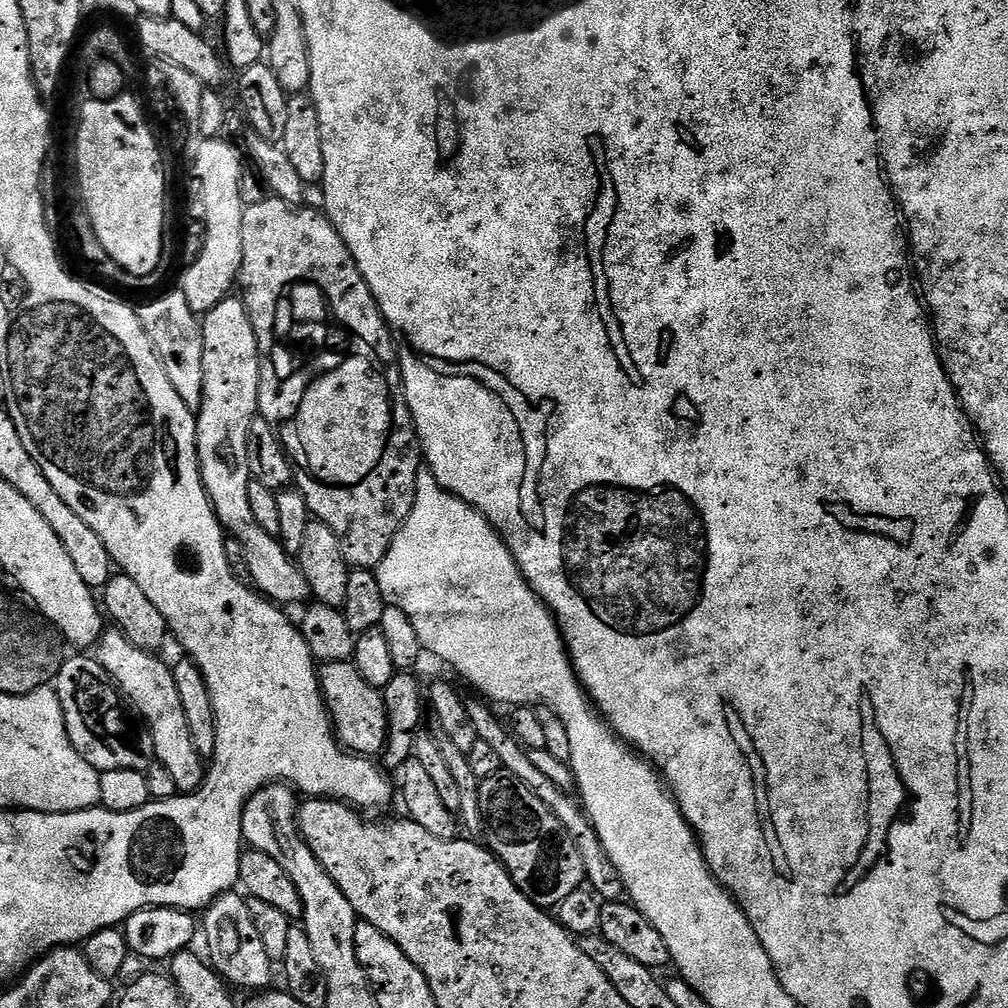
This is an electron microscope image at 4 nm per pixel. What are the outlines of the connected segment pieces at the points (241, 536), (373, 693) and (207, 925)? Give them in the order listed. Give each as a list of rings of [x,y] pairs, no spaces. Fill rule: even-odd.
[[[240,298],[223,300],[214,310],[206,313],[202,323],[206,382],[204,397],[196,416],[196,445],[200,454],[200,473],[204,478],[204,488],[212,499],[212,508],[224,525],[225,533],[229,537],[235,537],[244,547],[246,572],[247,575],[252,575],[250,580],[256,591],[280,606],[300,604],[312,596],[312,587],[308,585],[307,578],[300,571],[297,561],[288,555],[277,537],[258,526],[258,518],[254,518],[254,510],[250,510],[250,482],[254,477],[248,453],[248,435],[260,411],[260,351],[254,326],[248,317],[248,307]]]
[[[352,662],[324,664],[319,674],[320,690],[324,693],[337,740],[349,752],[369,758],[379,757],[388,743],[388,710],[381,689],[370,686]]]
[[[235,891],[225,892],[212,904],[208,905],[202,916],[202,932],[208,935],[208,952],[210,963],[229,985],[248,990],[264,990],[272,980],[272,955],[258,934],[258,926],[252,917],[252,905],[246,899],[236,896]]]

